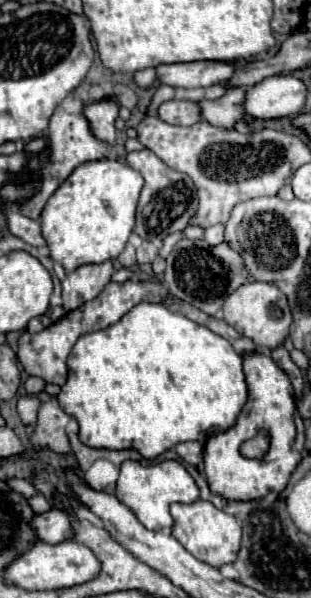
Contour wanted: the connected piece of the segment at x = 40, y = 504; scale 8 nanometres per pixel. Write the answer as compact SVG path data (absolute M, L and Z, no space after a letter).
M39 493L39 495L31 497L31 499L29 499L29 503L31 503L31 507L33 507L33 511L35 511L35 513L47 513L47 511L51 511L51 509L53 509L53 507L51 507L51 503L49 503L49 499L47 499L43 493Z

